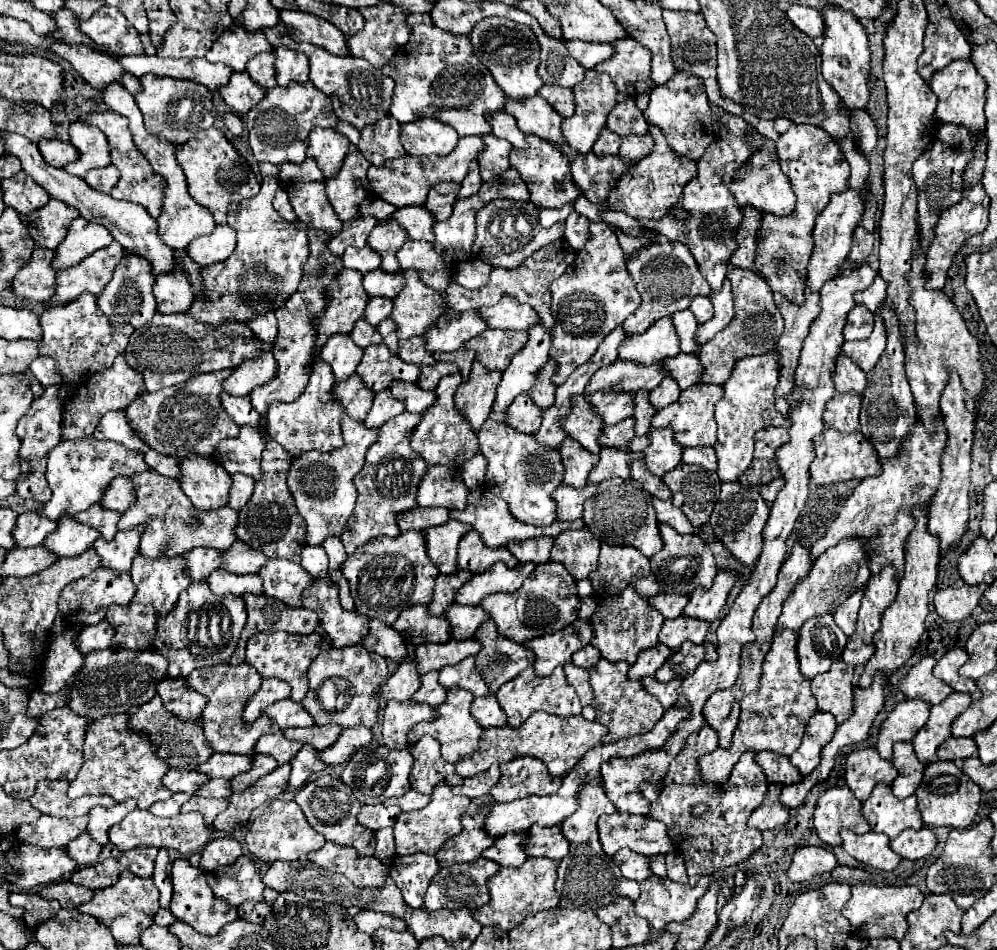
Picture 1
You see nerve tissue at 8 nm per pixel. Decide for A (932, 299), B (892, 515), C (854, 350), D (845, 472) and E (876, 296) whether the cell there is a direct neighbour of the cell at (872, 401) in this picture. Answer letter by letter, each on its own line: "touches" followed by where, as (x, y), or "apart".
A: touches (908, 380)
B: touches (901, 441)
C: touches (885, 343)
D: touches (870, 443)
E: touches (879, 305)

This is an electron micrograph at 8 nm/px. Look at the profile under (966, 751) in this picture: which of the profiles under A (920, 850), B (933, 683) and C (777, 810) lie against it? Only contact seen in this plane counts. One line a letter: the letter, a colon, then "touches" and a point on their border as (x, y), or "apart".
A: apart
B: apart
C: apart

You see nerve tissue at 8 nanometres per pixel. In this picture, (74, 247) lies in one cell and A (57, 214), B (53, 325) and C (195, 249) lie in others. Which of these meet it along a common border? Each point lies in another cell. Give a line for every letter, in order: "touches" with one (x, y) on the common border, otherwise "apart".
A: touches (66, 233)
B: apart
C: apart

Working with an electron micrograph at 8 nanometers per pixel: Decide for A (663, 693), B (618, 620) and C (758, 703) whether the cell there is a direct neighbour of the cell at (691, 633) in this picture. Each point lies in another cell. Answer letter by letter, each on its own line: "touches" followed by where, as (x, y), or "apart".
A: apart
B: touches (660, 630)
C: apart

